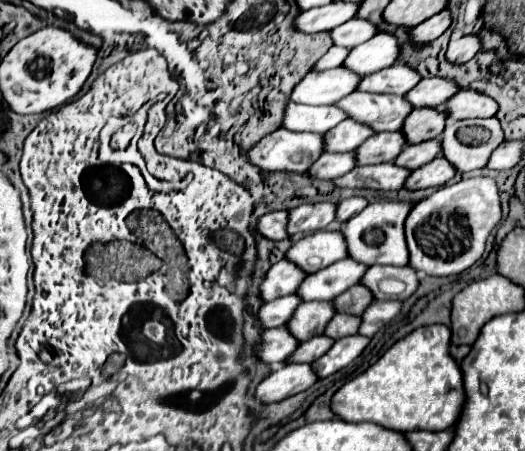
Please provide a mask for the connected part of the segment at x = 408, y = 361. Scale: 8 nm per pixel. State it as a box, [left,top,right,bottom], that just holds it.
[332,325,466,431]

